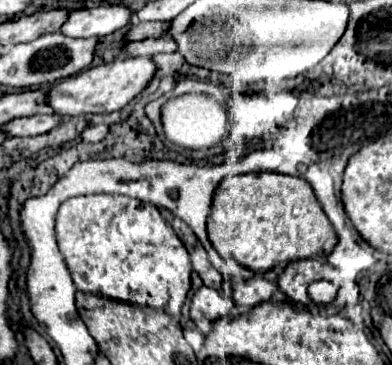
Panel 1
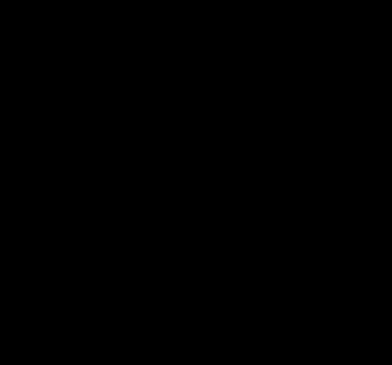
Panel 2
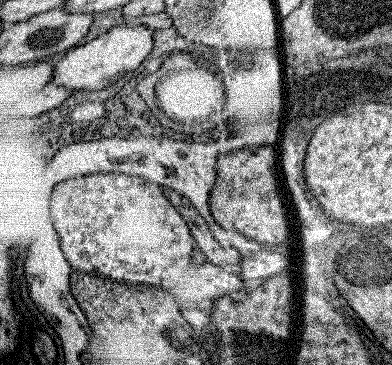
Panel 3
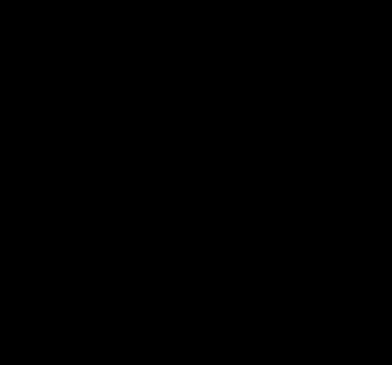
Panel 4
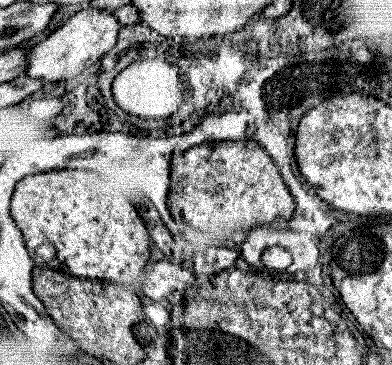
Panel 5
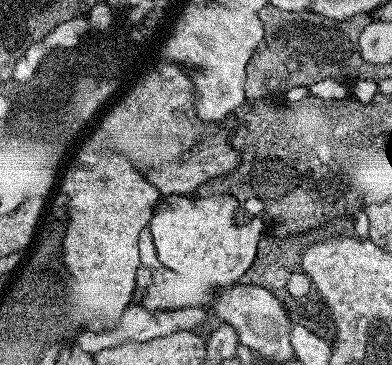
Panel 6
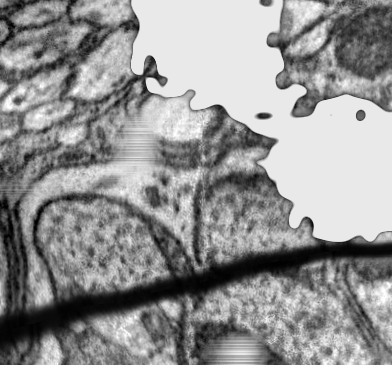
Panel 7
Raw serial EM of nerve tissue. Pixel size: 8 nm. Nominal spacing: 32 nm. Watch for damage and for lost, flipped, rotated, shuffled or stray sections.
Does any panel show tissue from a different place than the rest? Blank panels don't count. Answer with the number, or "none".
6

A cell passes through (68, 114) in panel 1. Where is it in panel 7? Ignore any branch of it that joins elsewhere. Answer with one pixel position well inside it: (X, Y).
(123, 56)

